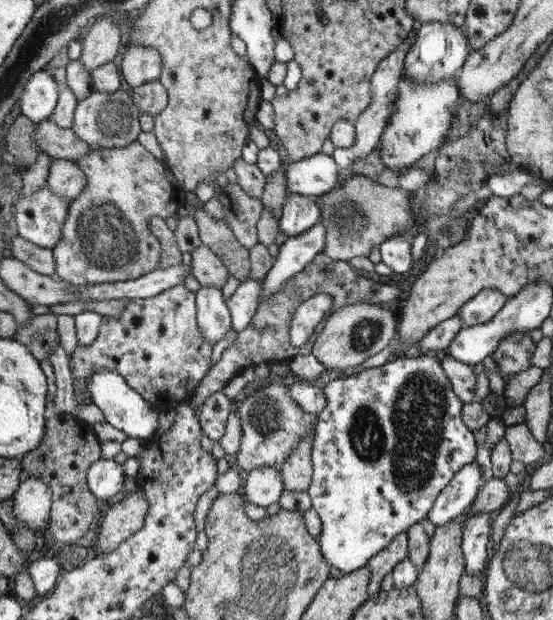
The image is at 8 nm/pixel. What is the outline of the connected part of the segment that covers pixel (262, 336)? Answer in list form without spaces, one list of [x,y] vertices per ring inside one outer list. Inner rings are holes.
[[[323,253],[317,255],[305,269],[301,269],[301,273],[297,273],[295,277],[291,277],[289,281],[285,281],[283,287],[279,287],[279,291],[271,293],[269,297],[261,299],[257,309],[255,309],[255,317],[249,321],[249,325],[235,333],[237,337],[233,339],[233,343],[221,353],[221,359],[215,363],[215,367],[209,371],[209,379],[201,381],[201,385],[197,387],[197,391],[191,395],[189,403],[191,407],[195,407],[193,411],[199,411],[199,407],[203,405],[203,401],[207,397],[211,397],[213,393],[221,391],[227,381],[231,377],[237,377],[241,371],[249,369],[253,363],[259,365],[259,363],[265,363],[265,365],[271,365],[271,363],[283,363],[283,361],[289,361],[291,357],[303,357],[303,355],[309,355],[313,349],[313,343],[323,327],[323,323],[329,319],[329,315],[333,315],[337,309],[345,307],[345,305],[355,305],[355,303],[373,303],[373,305],[379,305],[379,303],[393,303],[397,301],[401,295],[399,289],[391,287],[391,285],[383,285],[383,283],[375,283],[371,279],[363,279],[357,275],[357,271],[353,271],[349,267],[349,263],[345,261],[329,261],[329,257],[325,257]],[[315,295],[329,295],[331,297],[331,307],[327,309],[327,313],[323,315],[321,323],[315,327],[315,333],[311,335],[309,343],[305,343],[303,347],[299,349],[293,349],[293,347],[287,347],[287,317],[289,313],[293,313],[301,303],[305,303],[307,299],[315,297]]]

